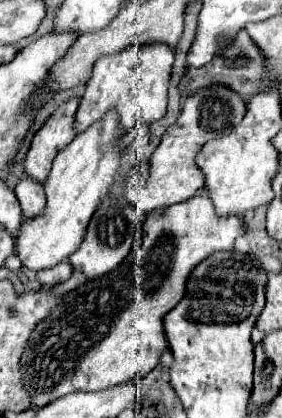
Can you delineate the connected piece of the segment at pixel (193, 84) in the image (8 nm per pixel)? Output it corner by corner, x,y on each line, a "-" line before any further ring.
242,29
238,31
238,35
232,39
232,45
228,43
228,51
222,49
218,51
218,55
214,55
214,59
210,63
206,63
206,67
186,67
184,75
178,83
180,95
188,97
194,95
196,91
200,91
202,87
210,87
210,85
226,85
230,87
234,93
242,95
244,99
250,99
254,93
258,93
262,89
262,71
264,71
264,59
258,47
254,47
252,39
248,37
248,33

